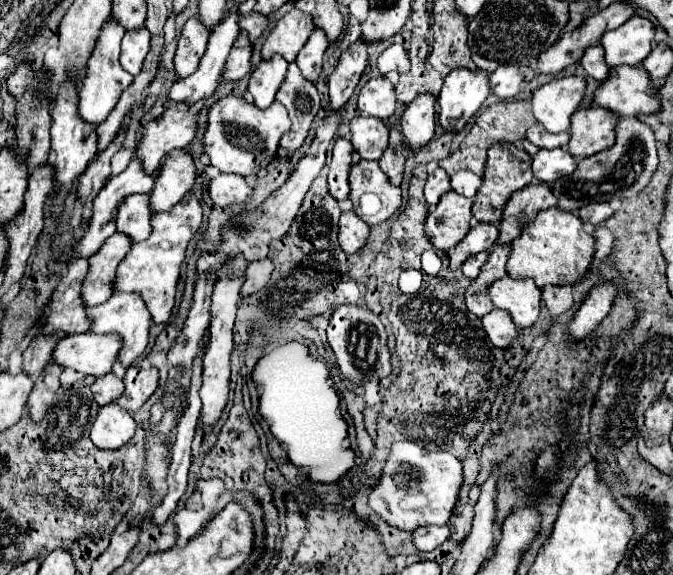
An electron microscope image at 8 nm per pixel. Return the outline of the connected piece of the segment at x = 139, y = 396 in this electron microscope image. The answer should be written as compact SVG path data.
M131 365L123 377L125 381L125 391L117 399L117 405L123 407L125 411L133 413L137 411L157 389L159 381L159 371L155 367L147 365Z

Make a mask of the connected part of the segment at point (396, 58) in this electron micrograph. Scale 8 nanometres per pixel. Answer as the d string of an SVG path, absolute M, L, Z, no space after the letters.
M393 43L389 45L377 59L377 69L387 75L389 71L397 71L397 73L405 73L409 71L409 59L407 53L403 49L401 43Z

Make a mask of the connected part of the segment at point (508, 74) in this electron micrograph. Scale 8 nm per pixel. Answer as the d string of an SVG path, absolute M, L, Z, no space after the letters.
M497 67L497 71L493 71L489 79L491 79L491 91L501 99L515 97L525 83L523 73L515 67Z

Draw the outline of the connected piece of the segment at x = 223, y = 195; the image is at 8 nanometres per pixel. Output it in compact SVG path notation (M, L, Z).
M219 173L209 181L209 197L215 205L227 207L233 203L247 203L251 199L253 189L245 183L241 175Z

